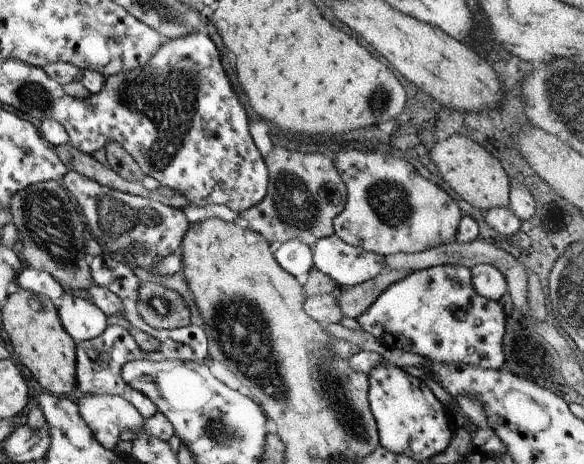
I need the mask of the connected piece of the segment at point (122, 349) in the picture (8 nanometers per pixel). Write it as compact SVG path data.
M118 325L108 326L100 336L92 340L84 340L79 344L75 344L74 356L76 356L76 389L83 394L110 394L120 396L127 402L130 402L138 413L144 418L150 418L157 411L154 404L136 390L124 384L121 378L122 366L129 361L137 359L145 359L147 355L136 346L134 338L130 336L130 332L126 328Z

